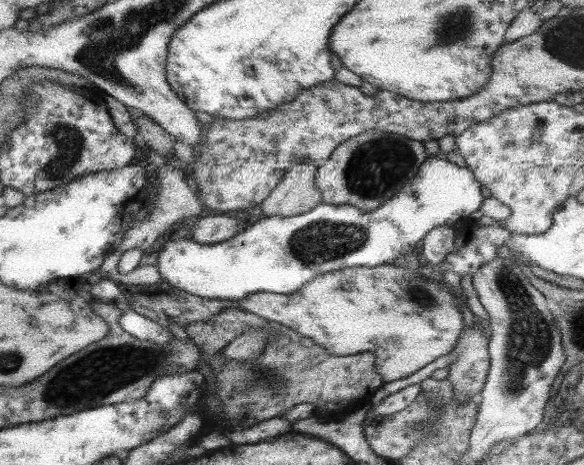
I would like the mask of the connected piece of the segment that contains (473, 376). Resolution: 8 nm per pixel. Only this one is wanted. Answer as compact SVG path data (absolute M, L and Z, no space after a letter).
M473 324L470 330L463 330L459 334L455 346L451 348L451 354L456 355L456 359L447 365L446 379L451 382L453 395L459 403L463 403L467 397L477 398L477 394L485 384L490 365L487 352L488 342L489 338L486 338L483 329L479 325Z

